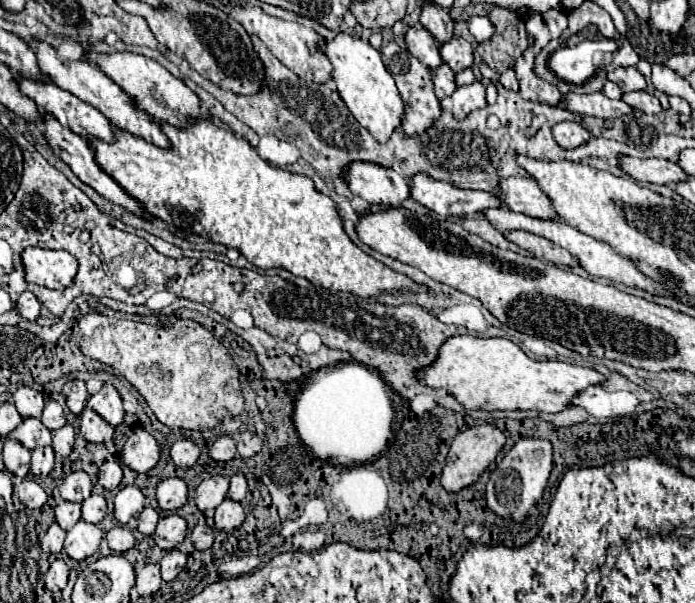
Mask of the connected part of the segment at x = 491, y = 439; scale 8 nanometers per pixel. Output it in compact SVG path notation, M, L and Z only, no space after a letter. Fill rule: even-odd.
M481 424L481 426L473 426L473 428L459 432L453 438L449 454L447 454L447 464L445 464L443 476L441 476L443 488L447 492L459 492L461 488L475 484L479 474L497 458L499 450L503 446L505 446L505 434L495 424Z

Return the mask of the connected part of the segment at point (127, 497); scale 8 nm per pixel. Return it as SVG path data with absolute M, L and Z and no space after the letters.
M125 486L115 496L115 518L121 524L127 524L131 518L137 518L145 508L145 496L137 486Z

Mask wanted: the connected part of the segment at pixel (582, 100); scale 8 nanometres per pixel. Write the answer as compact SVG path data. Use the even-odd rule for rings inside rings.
M603 92L597 94L567 94L561 104L573 114L581 116L599 116L599 118L617 118L629 114L633 108L623 100L611 100Z

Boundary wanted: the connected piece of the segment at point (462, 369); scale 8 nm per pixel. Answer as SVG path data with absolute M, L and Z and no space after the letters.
M449 336L441 348L439 356L419 370L415 378L431 388L441 388L451 394L465 410L539 410L539 412L561 412L569 406L571 398L577 396L585 386L599 384L605 378L593 370L575 364L565 364L559 360L531 360L523 350L507 338L477 338L477 336Z

